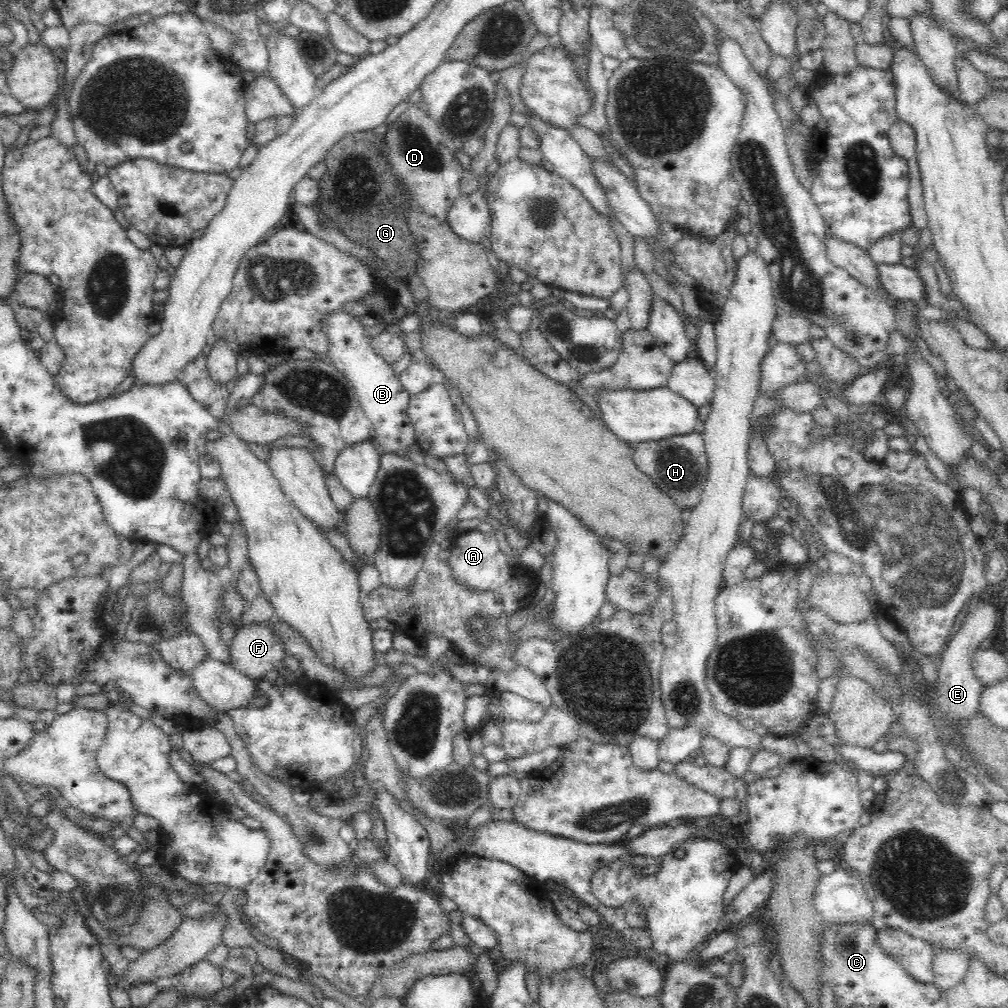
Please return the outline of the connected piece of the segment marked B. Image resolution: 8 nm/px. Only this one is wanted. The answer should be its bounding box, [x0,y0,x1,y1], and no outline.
[320,305,418,459]

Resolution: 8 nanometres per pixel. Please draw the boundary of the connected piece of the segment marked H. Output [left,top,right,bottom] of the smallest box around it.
[632,430,708,510]

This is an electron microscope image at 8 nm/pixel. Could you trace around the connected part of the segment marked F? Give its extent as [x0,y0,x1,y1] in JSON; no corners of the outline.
[229,622,284,678]

